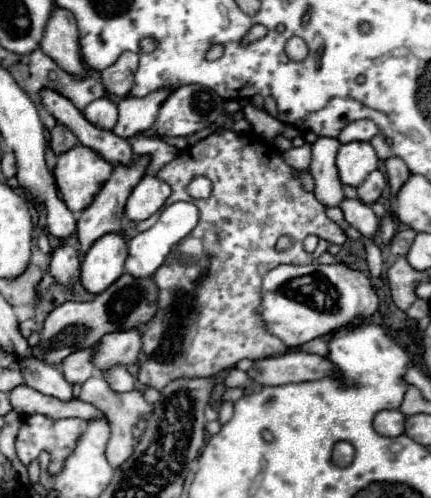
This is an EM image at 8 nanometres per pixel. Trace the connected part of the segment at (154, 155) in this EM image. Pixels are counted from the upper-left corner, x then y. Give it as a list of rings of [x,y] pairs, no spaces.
[[[137,134],[129,142],[137,156],[149,158],[149,164],[145,168],[147,174],[157,174],[165,164],[169,164],[177,156],[177,148],[167,144],[163,138],[145,138],[143,134]]]

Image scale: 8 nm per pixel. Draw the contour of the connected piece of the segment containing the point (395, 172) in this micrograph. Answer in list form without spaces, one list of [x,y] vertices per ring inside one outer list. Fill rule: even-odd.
[[[389,158],[385,162],[385,170],[387,170],[387,176],[389,176],[389,186],[391,186],[391,202],[395,202],[395,194],[407,182],[411,172],[401,158]]]

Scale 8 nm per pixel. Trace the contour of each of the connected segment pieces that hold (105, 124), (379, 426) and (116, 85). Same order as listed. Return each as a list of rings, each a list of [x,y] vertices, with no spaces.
[[[99,98],[83,110],[83,116],[103,130],[111,130],[117,122],[117,106],[109,98]]]
[[[383,410],[375,416],[373,426],[381,436],[401,436],[405,426],[405,416],[399,410]]]
[[[123,52],[115,64],[101,72],[101,80],[107,92],[115,96],[127,96],[133,86],[133,76],[139,64],[139,56],[135,52]]]

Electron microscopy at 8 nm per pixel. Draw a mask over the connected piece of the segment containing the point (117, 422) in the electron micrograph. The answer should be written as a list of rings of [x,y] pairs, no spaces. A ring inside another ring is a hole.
[[[91,376],[91,378],[81,386],[79,398],[81,398],[83,402],[89,402],[89,404],[93,404],[93,406],[97,406],[99,410],[105,412],[105,416],[107,416],[107,420],[109,420],[109,426],[111,426],[111,438],[109,438],[109,444],[107,444],[107,460],[109,460],[109,464],[111,464],[113,468],[121,466],[121,464],[133,454],[133,448],[135,448],[135,446],[133,446],[135,440],[133,440],[133,436],[131,436],[133,426],[139,422],[141,416],[149,414],[153,406],[143,398],[143,392],[141,392],[141,390],[135,388],[135,390],[117,394],[117,392],[113,392],[113,390],[109,388],[109,384],[105,382],[105,378],[101,378],[101,376]]]

